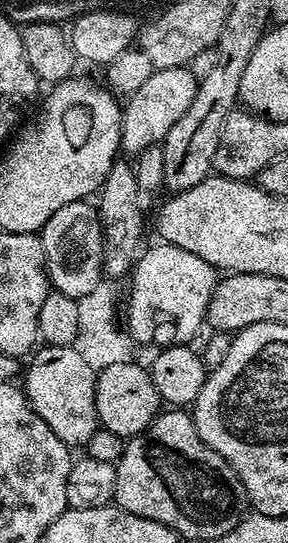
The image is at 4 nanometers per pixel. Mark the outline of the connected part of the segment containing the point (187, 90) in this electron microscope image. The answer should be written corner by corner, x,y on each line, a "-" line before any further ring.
190,67
166,68
149,78
145,78
145,86
130,93
128,104
123,108
121,124
121,148
126,152
143,152
146,148
162,145
165,134
173,130
173,122
189,110
189,102
193,102
197,81

